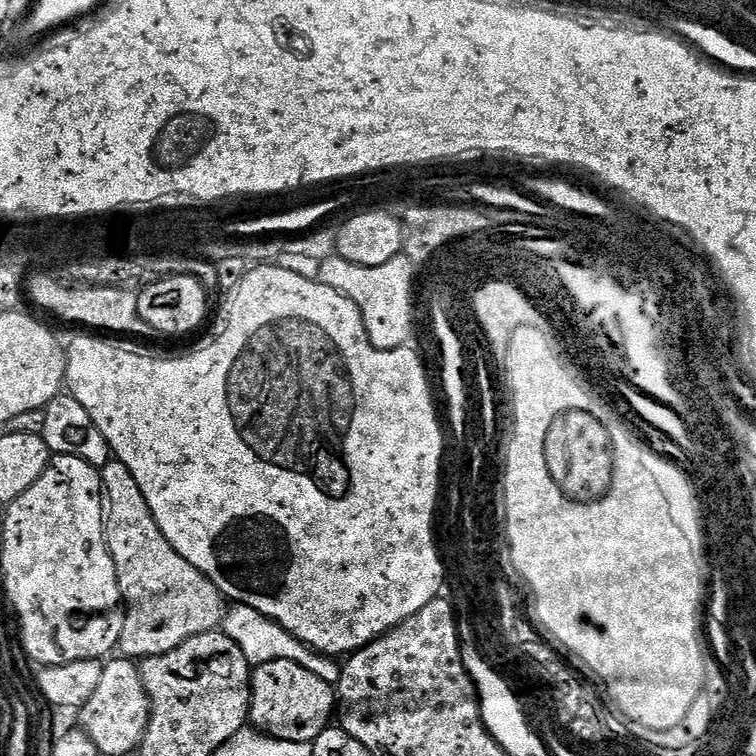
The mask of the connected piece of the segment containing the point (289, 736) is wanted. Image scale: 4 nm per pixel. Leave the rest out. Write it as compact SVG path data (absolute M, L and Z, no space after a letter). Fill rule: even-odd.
M294 661L266 662L252 673L252 707L250 720L259 731L283 740L315 741L315 736L328 724L332 707L338 704L333 685L323 681Z

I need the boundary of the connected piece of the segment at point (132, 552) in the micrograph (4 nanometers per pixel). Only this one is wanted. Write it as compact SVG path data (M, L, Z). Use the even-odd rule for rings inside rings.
M121 460L109 461L105 468L99 469L99 474L106 493L104 533L114 558L126 613L117 649L123 657L135 660L164 656L190 637L219 629L225 618L226 600L210 578L190 566L170 546L142 494L138 477L130 474Z

